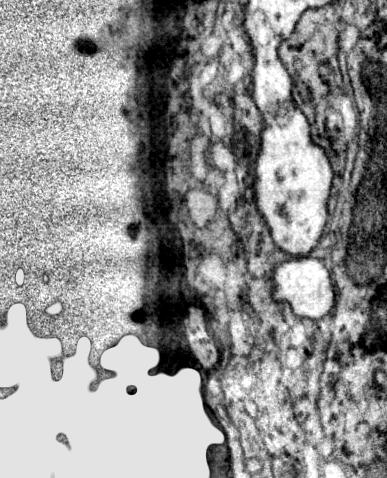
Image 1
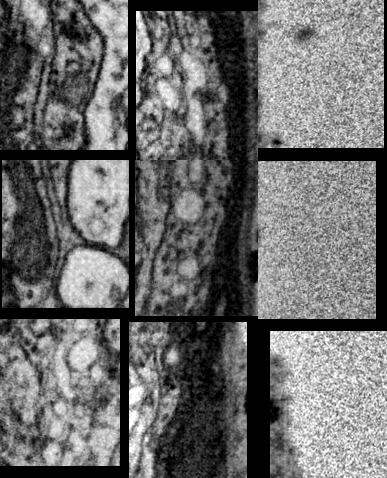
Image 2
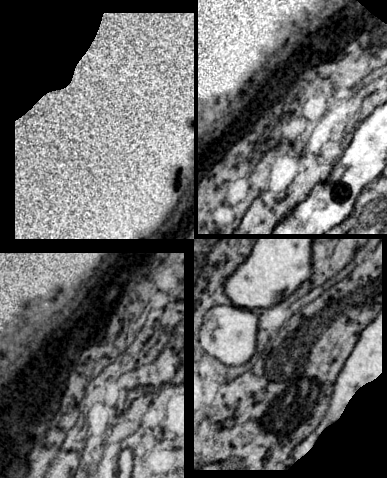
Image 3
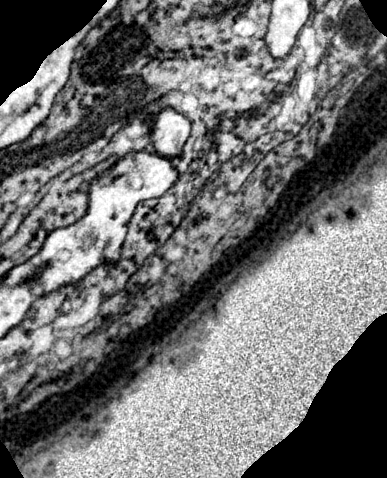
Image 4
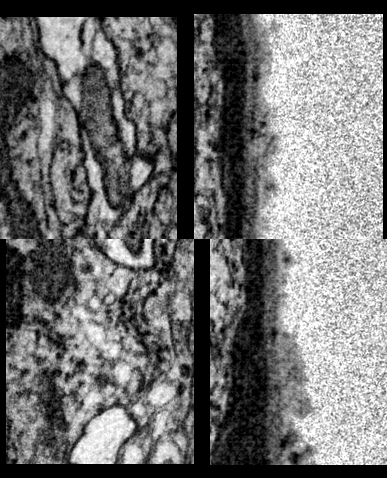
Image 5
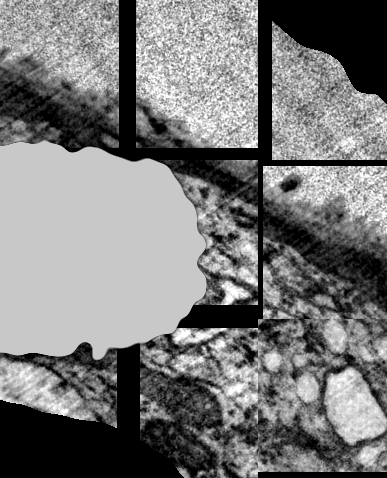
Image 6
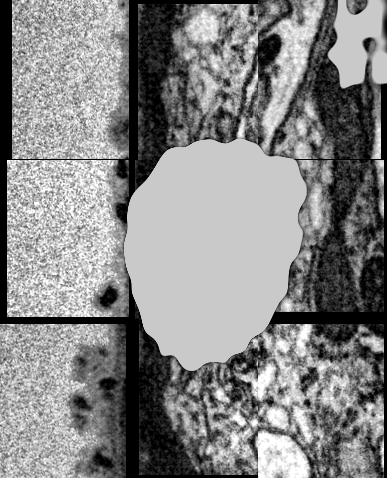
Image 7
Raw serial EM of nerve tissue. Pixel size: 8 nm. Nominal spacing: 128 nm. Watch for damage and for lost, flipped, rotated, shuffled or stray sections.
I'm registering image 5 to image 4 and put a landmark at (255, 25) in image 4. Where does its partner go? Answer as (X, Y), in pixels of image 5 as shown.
(80, 413)

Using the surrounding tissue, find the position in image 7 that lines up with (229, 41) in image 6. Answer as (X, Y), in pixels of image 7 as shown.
(19, 185)

